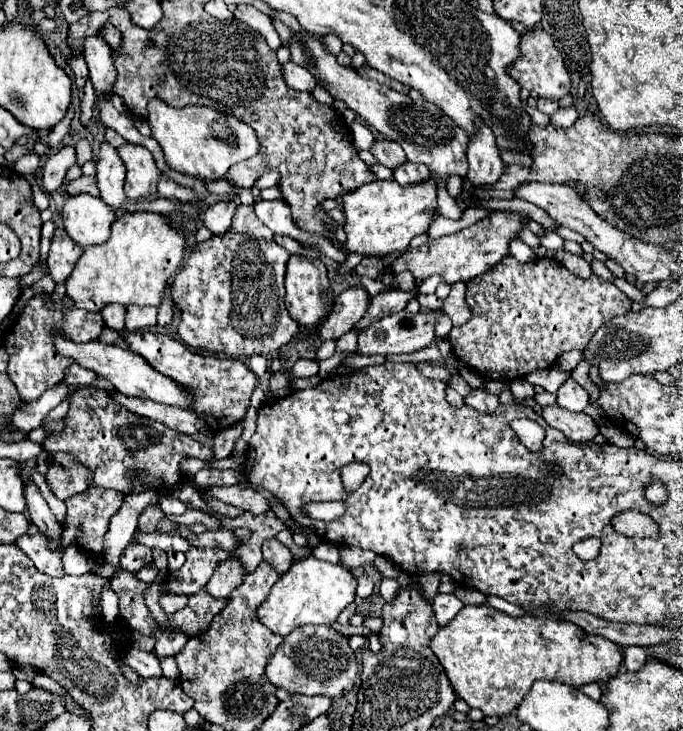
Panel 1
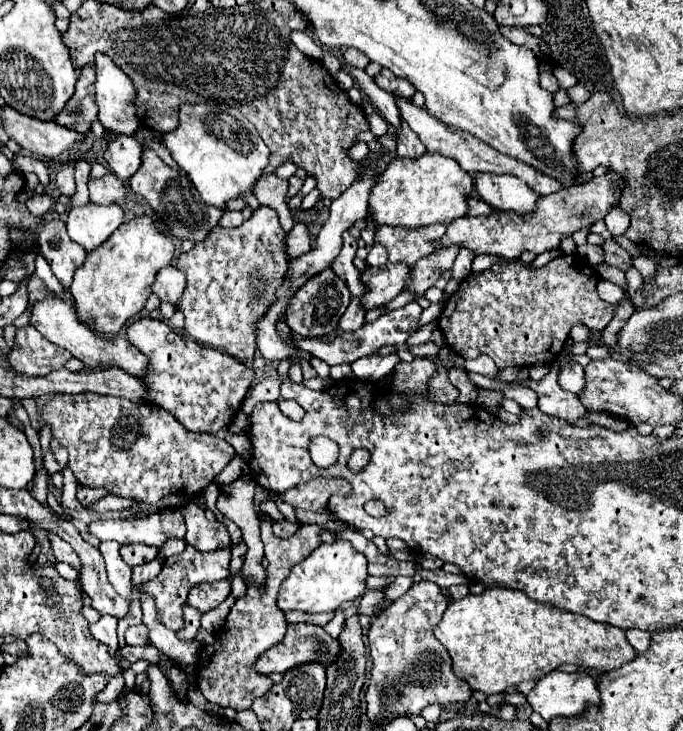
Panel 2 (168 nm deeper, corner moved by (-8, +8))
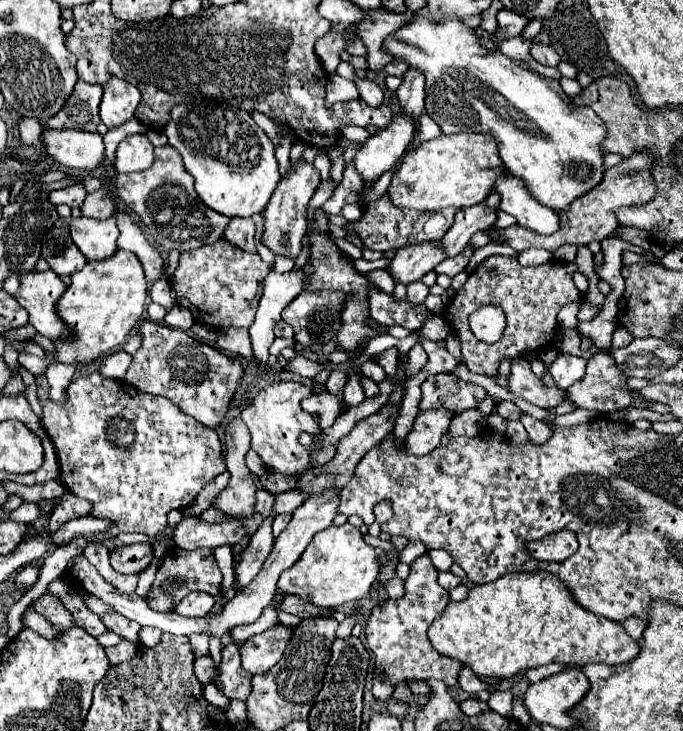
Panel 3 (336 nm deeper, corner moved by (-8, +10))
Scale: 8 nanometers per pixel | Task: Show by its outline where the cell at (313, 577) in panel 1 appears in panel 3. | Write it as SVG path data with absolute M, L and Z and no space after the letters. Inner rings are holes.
M352 524L330 526L324 532L318 532L312 538L312 544L304 550L304 556L284 572L278 580L278 588L284 594L298 594L310 600L318 608L338 608L346 602L360 600L368 596L372 584L378 578L380 562L378 558L384 554L382 548L372 548L364 542L362 532Z

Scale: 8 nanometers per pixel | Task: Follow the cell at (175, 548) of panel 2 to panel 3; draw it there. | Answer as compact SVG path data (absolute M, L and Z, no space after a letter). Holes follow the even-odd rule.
M100 372L74 380L68 388L68 400L64 404L48 400L44 404L42 424L56 446L62 484L68 492L92 504L88 516L112 522L104 532L84 534L82 538L88 542L104 542L120 536L122 532L144 532L154 536L154 544L172 546L172 538L158 538L166 526L166 514L174 508L188 508L198 492L226 470L222 444L212 428L206 428L192 416L180 412L172 402L164 400L164 396L146 394L130 384L112 378L108 380Z

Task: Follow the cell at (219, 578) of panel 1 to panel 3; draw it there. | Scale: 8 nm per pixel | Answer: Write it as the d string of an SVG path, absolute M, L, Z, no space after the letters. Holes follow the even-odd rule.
M190 592L180 604L176 604L174 612L180 616L206 616L214 606L214 596L206 592Z

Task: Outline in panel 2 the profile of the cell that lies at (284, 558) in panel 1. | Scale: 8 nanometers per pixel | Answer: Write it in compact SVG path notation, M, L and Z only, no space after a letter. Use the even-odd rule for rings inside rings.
M288 520L274 522L274 534L276 534L278 538L290 538L290 536L296 534L296 530L298 530L298 524L292 524L292 522L288 522Z

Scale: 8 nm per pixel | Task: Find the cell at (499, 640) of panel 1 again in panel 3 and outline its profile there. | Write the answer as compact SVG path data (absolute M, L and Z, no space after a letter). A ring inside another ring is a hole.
M516 572L502 574L498 580L472 586L466 600L450 602L442 616L438 616L428 630L432 646L454 660L460 660L464 666L472 668L476 676L496 676L512 678L520 670L536 668L550 662L578 664L604 662L604 664L626 664L640 654L640 646L632 640L620 622L612 622L604 616L594 616L582 608L564 586L564 582L550 572Z

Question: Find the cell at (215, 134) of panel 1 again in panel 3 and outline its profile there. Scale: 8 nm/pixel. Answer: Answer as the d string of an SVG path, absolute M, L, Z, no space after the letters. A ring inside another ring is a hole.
M204 100L200 104L178 104L172 108L170 124L164 128L164 132L170 138L170 146L180 152L186 172L194 176L194 190L208 208L228 218L250 218L266 210L276 184L280 182L280 172L274 156L274 144L252 120L250 112L216 100Z

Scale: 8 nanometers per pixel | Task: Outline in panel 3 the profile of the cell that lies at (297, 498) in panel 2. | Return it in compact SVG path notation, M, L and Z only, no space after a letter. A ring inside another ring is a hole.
M382 406L376 414L372 414L372 416L364 418L364 420L360 420L360 422L354 426L354 430L348 432L348 434L340 440L336 456L334 456L326 466L320 466L320 468L314 468L312 472L302 474L300 480L298 480L298 486L300 486L302 490L306 490L308 494L316 494L316 492L320 492L320 490L324 490L324 488L340 488L340 490L342 490L342 488L350 482L350 476L352 476L356 464L364 458L364 454L366 454L370 448L378 446L378 444L388 436L388 432L392 432L392 428L394 428L394 424L396 424L396 418L398 418L398 408Z

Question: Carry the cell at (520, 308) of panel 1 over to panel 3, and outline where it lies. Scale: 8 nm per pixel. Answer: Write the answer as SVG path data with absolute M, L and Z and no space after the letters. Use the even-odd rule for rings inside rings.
M490 256L486 258L474 274L466 280L464 288L448 304L444 318L450 322L454 332L462 340L462 358L468 368L476 374L496 376L498 366L504 358L516 358L524 352L538 352L544 346L550 346L554 340L554 330L558 326L556 314L566 302L580 300L580 292L572 282L572 276L566 272L564 264L546 262L542 266L524 268L516 258L510 256ZM480 304L498 304L506 312L506 332L504 338L496 344L478 342L468 328L468 316L480 308Z

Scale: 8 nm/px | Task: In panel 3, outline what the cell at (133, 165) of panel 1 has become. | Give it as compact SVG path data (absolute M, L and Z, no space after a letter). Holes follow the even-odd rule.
M162 146L154 150L154 162L150 168L132 174L116 174L116 192L122 202L140 216L142 224L148 228L150 242L162 250L194 250L204 244L214 244L224 236L228 218L212 212L200 204L194 192L192 176L184 172L180 154L172 146Z

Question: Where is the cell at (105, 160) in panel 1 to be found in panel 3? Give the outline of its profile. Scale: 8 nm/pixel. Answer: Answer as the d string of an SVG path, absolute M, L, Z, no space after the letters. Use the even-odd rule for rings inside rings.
M134 134L120 142L116 152L118 172L140 172L146 170L154 160L154 146L146 134Z

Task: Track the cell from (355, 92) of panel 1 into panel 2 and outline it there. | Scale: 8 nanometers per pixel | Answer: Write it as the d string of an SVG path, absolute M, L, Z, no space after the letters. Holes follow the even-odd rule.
M396 96L396 106L400 110L400 118L418 134L418 138L422 140L422 144L428 148L430 154L442 154L446 158L454 158L460 168L468 174L476 174L476 172L496 172L496 174L510 174L510 176L516 176L520 180L524 180L536 194L552 194L556 190L560 190L560 182L544 176L542 172L538 172L536 168L516 160L516 158L510 158L508 154L500 154L498 150L492 150L492 146L488 146L486 142L478 140L476 136L464 132L464 130L458 130L458 128L450 128L446 126L444 122L440 122L438 118L432 118L432 114L428 114L428 110L422 106L414 106L412 100L404 98L404 96Z

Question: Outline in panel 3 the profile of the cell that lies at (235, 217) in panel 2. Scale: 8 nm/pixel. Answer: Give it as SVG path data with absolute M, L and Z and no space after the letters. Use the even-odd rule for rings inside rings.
M236 218L236 220L230 220L224 232L224 238L244 252L258 254L254 246L254 234L256 234L256 224L252 218Z

